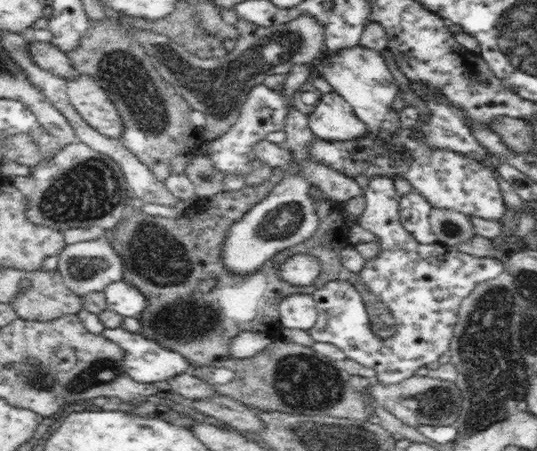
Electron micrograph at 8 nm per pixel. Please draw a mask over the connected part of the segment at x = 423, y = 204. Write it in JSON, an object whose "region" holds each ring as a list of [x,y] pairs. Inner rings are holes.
{"region":[[[412,190],[401,198],[400,220],[404,228],[414,236],[420,244],[436,243],[436,235],[430,226],[430,204]]]}

